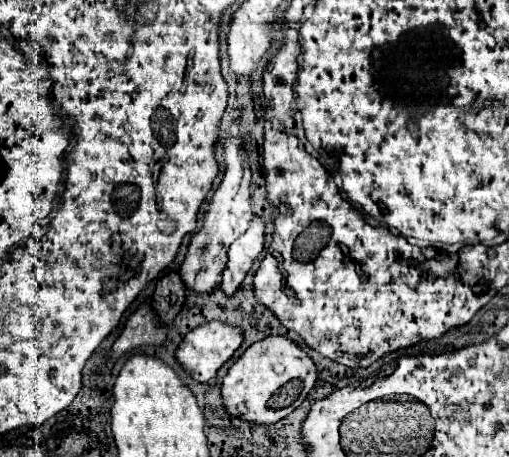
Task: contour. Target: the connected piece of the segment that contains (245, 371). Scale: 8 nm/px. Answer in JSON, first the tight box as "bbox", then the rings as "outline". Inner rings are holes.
{"bbox":[221,335,319,425],"outline":[[[269,335],[269,337],[253,343],[251,347],[247,347],[245,353],[233,363],[233,367],[229,369],[229,373],[223,379],[221,393],[225,399],[225,407],[231,415],[237,415],[237,417],[241,417],[249,423],[257,423],[257,425],[273,425],[305,401],[309,391],[315,387],[317,377],[319,377],[319,371],[315,367],[315,361],[293,339],[283,337],[283,335]],[[297,377],[301,377],[305,381],[305,387],[303,387],[299,399],[285,409],[271,409],[267,403],[273,397],[273,393],[279,387],[283,387],[287,381],[297,379]]]}

